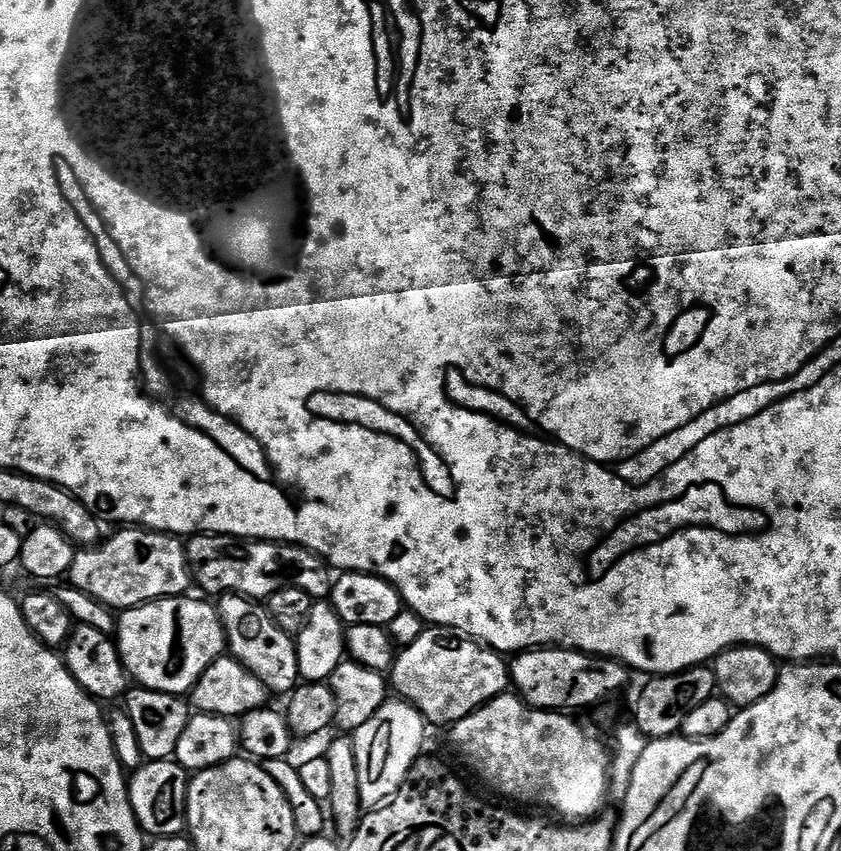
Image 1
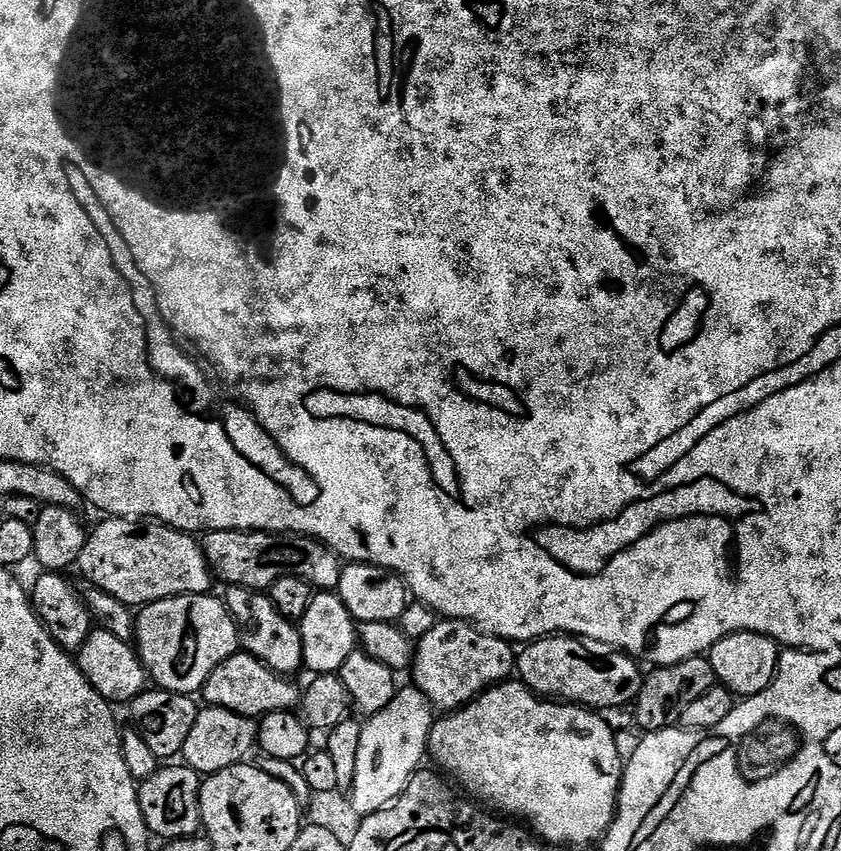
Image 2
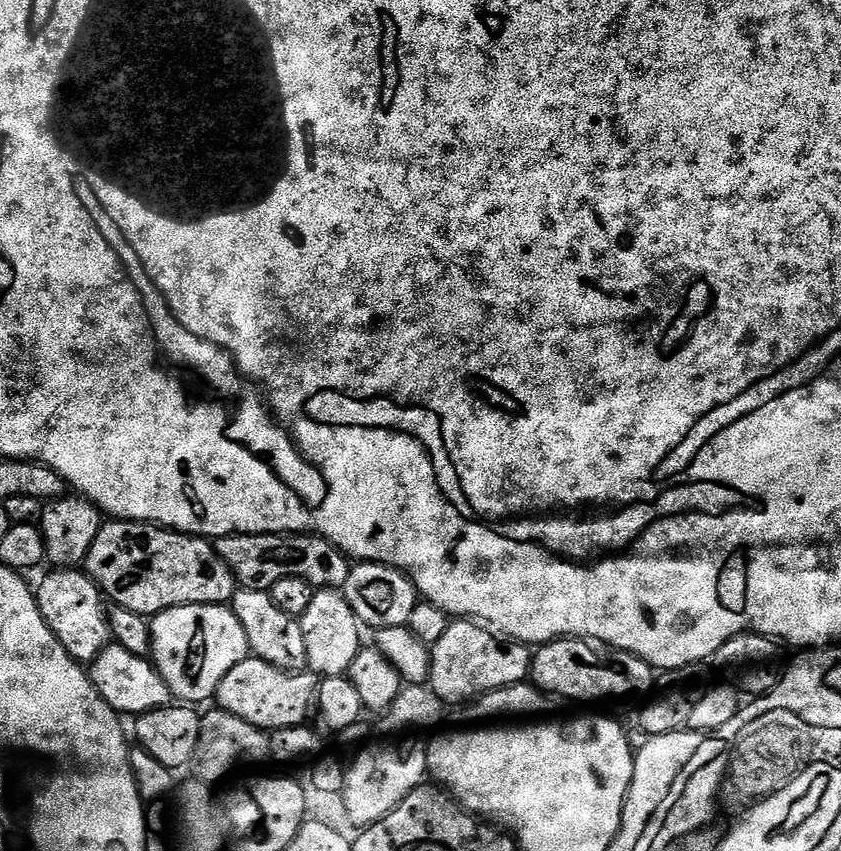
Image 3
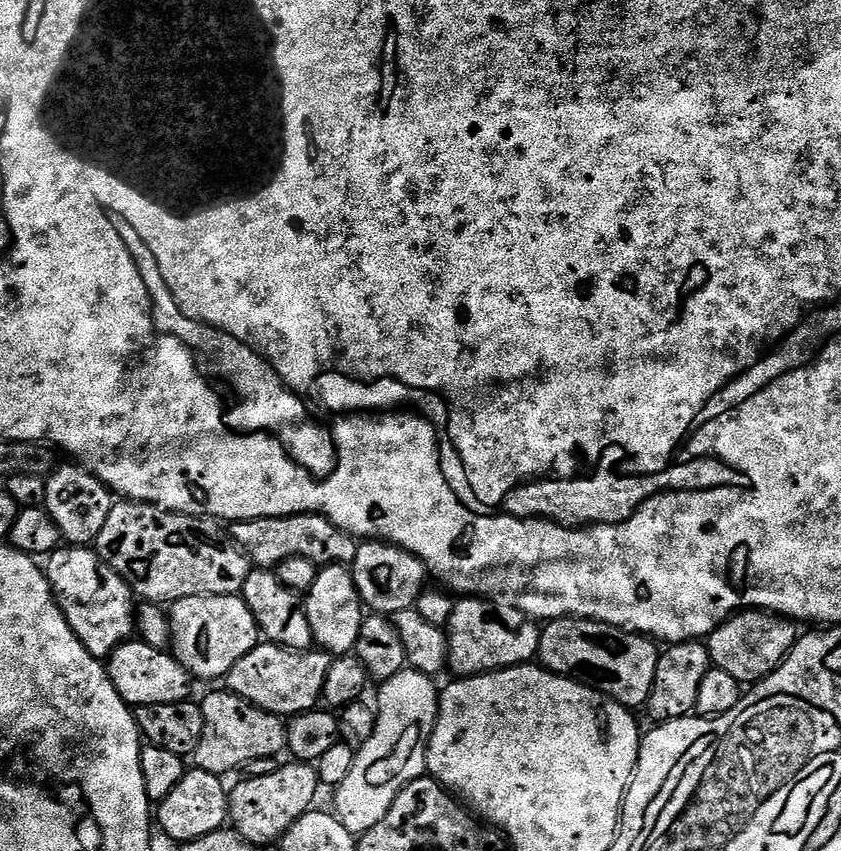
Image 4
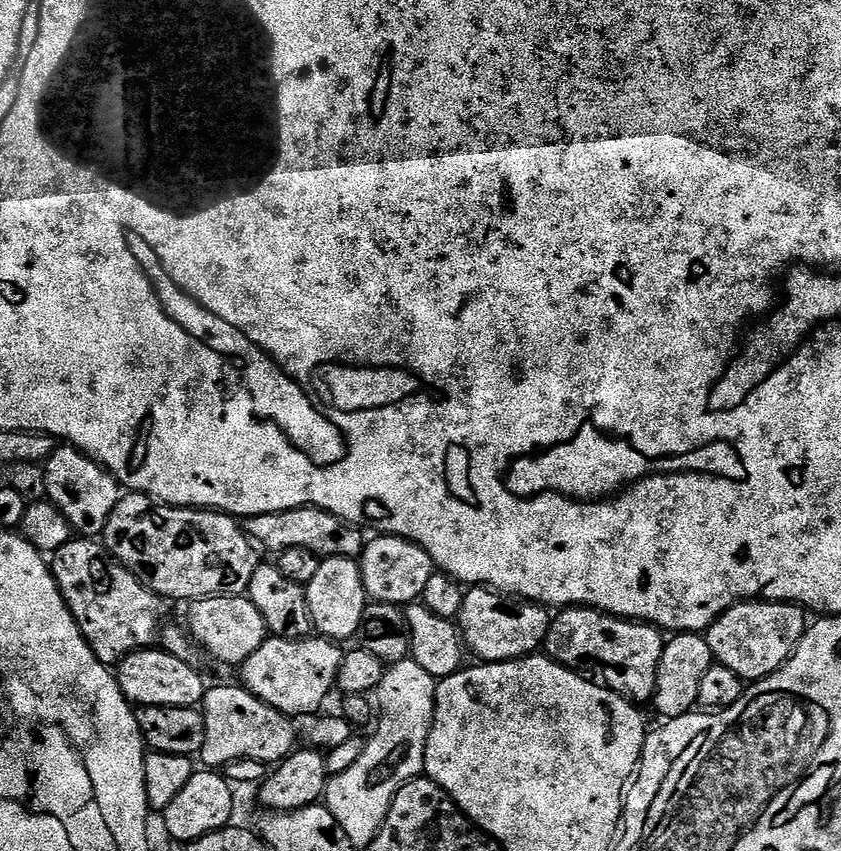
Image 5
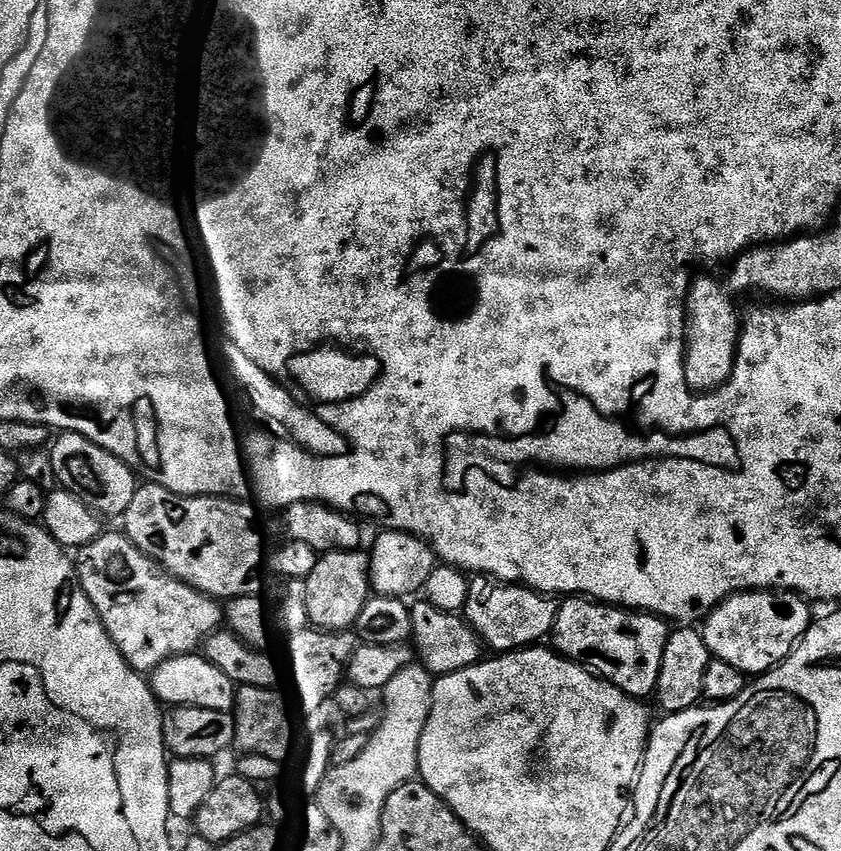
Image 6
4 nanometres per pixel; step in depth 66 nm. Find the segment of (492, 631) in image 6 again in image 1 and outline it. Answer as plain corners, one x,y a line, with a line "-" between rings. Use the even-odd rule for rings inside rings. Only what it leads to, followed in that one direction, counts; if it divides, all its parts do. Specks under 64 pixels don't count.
435,626
425,627
424,632
418,638
418,642
414,642
410,646
405,648
400,648
396,661
392,663
392,670
390,673
390,684
394,689
395,695
399,699
407,700
409,704
412,704
415,708
420,711
425,718
425,721
429,725
432,724
445,724
445,726
451,726
459,722
462,718
466,718
471,712
477,712
483,704
488,703
488,701
494,699
495,696
503,696
509,691
510,688
510,664
509,661
501,655
501,653
495,652
492,648
487,647
478,643
476,640
467,639
459,634
457,634
451,628
438,628

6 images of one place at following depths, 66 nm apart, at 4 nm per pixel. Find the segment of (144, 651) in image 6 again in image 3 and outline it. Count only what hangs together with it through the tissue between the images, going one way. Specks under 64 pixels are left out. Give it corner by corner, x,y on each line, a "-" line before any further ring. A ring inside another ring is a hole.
56,566
40,580
40,585
35,585
36,604
40,607
40,613
44,621
50,626
50,630
62,642
62,646
72,655
73,658
81,662
91,662
101,649
110,642
110,625
108,622
108,608
105,593
99,584
88,575
87,571
76,566

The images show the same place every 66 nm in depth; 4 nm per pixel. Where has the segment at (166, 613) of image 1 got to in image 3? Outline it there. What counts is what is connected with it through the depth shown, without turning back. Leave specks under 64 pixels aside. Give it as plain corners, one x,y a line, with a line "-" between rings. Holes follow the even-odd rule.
227,603
175,604
157,612
150,623
150,659
168,683
169,693
180,702
211,701
222,678
250,652
246,630

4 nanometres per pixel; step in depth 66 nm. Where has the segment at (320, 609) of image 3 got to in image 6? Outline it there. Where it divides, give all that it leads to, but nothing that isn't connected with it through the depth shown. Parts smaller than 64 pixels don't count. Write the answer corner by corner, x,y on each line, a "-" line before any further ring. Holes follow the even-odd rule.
364,550
323,553
310,580
312,620
324,630
351,629
374,592
370,556

